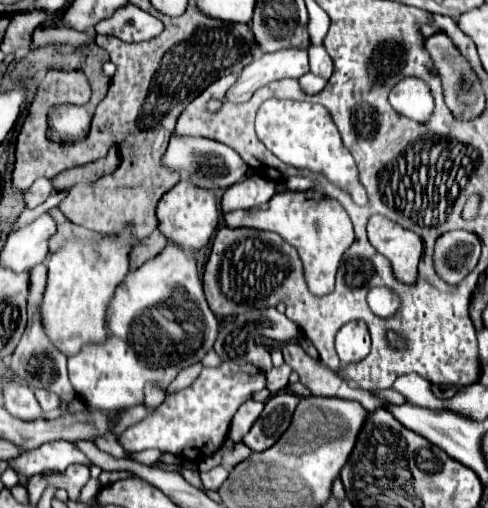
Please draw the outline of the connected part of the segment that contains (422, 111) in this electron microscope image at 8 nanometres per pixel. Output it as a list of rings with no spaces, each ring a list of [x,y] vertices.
[[[406,76],[402,78],[388,96],[392,108],[416,122],[426,122],[434,112],[434,98],[428,84],[422,78]]]

